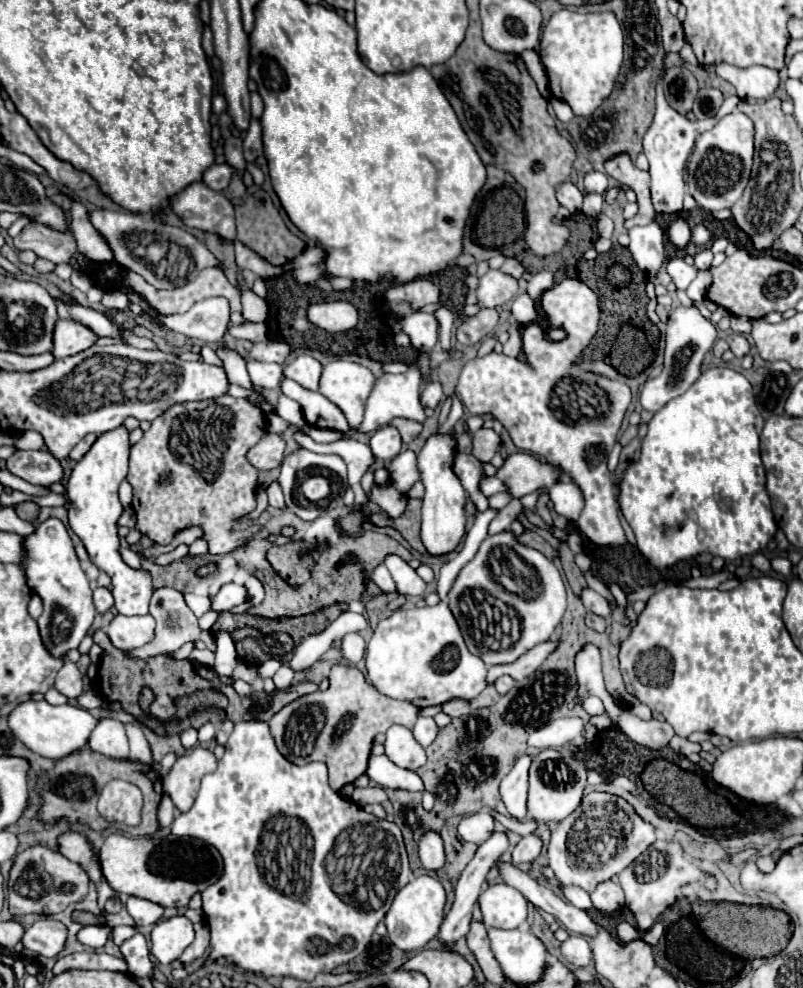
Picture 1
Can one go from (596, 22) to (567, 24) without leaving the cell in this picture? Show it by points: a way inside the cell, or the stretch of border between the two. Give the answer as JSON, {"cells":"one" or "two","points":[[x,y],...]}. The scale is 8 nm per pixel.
{"cells":"one","points":[[576,39]]}

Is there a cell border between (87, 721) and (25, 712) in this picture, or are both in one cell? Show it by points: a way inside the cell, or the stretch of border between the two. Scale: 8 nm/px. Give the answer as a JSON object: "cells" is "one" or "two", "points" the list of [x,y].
{"cells":"one","points":[[29,717]]}

